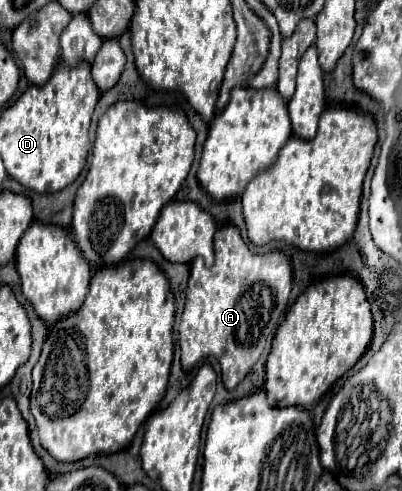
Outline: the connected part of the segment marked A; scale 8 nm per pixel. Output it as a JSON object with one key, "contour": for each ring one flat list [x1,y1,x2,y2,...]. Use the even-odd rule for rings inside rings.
{"contour":[[236,226,220,228,214,236,214,264,206,268,200,258,190,264,186,306,178,330,182,368,190,370,200,358,216,356,222,364,224,386,234,390,274,338,288,308,290,288,292,266,284,252,254,254,240,238]]}

